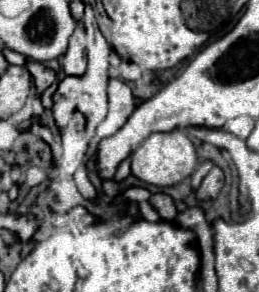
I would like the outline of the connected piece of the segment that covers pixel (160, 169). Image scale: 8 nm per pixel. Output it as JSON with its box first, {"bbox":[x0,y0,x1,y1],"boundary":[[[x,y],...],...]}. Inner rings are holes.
{"bbox":[131,129,197,187],"boundary":[[[173,129],[169,133],[151,133],[135,151],[131,161],[131,171],[137,179],[141,179],[147,185],[155,187],[169,187],[175,183],[181,183],[183,179],[191,177],[197,165],[197,153],[195,145],[187,137],[183,129]]]}

